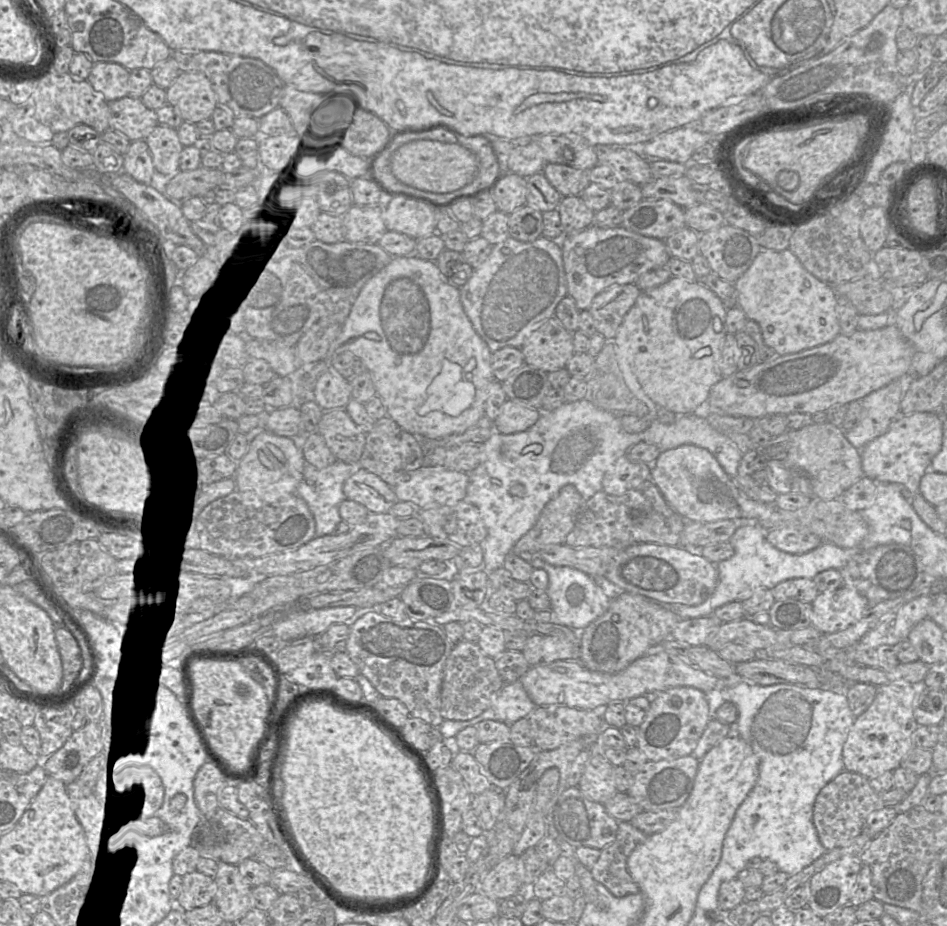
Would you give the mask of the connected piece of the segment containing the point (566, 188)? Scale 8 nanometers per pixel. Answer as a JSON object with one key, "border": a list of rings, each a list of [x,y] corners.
{"border":[[[547,163],[542,173],[563,197],[579,196],[590,185],[588,170],[568,165]]]}

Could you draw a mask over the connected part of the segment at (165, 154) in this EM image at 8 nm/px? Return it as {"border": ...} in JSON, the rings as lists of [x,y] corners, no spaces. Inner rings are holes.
{"border":[[[157,125],[145,139],[156,173],[173,176],[179,171],[179,159],[183,145],[179,141],[177,129]]]}

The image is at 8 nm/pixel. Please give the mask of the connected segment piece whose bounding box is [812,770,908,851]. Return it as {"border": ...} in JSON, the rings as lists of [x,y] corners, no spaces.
{"border":[[[842,771],[822,788],[814,803],[812,820],[821,844],[827,851],[847,846],[863,832],[866,820],[872,812],[884,807],[895,807],[907,794],[903,789],[897,788],[877,793],[870,786],[868,778]]]}

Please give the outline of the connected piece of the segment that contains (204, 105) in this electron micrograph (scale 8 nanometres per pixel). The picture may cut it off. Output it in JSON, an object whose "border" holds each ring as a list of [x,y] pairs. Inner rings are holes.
{"border":[[[181,72],[166,89],[166,98],[185,122],[193,124],[210,119],[218,106],[211,82],[202,73]]]}

